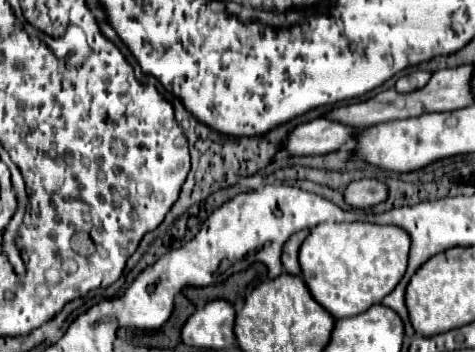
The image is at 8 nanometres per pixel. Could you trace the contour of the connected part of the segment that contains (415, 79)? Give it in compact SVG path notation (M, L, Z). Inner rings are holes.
M411 72L411 74L405 74L405 76L401 76L401 78L397 80L395 90L397 90L397 92L413 92L413 90L425 86L429 78L431 78L429 72Z

